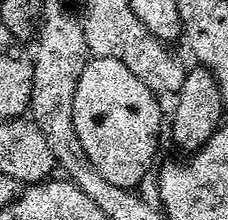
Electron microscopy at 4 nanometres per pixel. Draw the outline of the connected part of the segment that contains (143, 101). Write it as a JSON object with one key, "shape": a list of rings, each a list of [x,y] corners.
{"shape":[[[114,57],[89,59],[75,80],[71,125],[84,143],[83,151],[114,186],[135,189],[135,184],[147,174],[160,136],[159,102],[146,82]]]}

